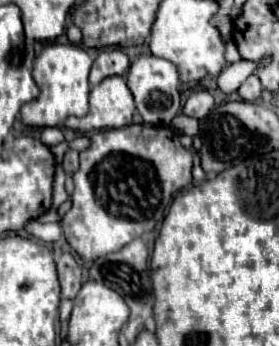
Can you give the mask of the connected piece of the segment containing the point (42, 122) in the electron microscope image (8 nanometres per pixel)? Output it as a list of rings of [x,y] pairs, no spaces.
[[[51,44],[47,46],[37,58],[33,66],[33,80],[39,86],[41,94],[37,100],[23,104],[21,120],[27,126],[47,128],[47,126],[61,126],[69,116],[85,116],[89,112],[89,70],[91,70],[91,56],[75,44]]]

